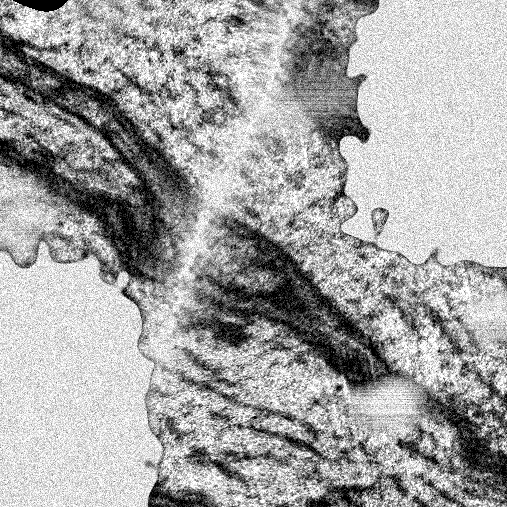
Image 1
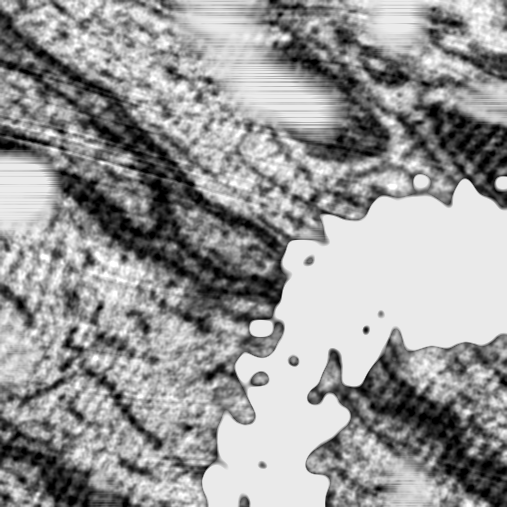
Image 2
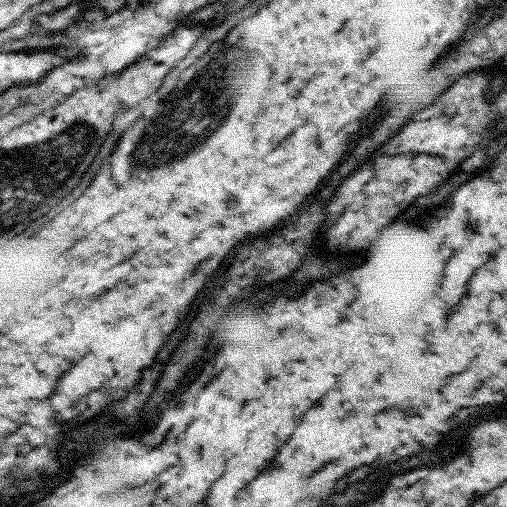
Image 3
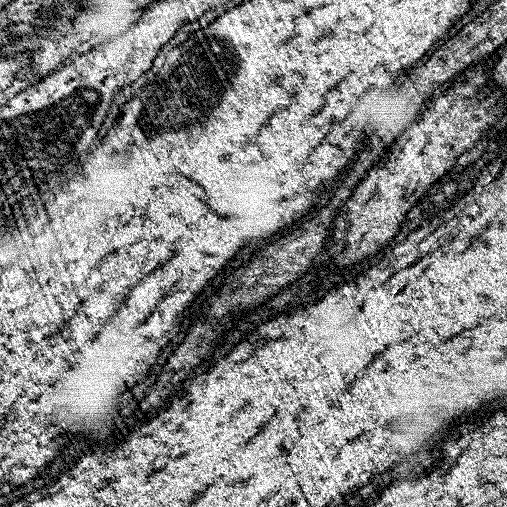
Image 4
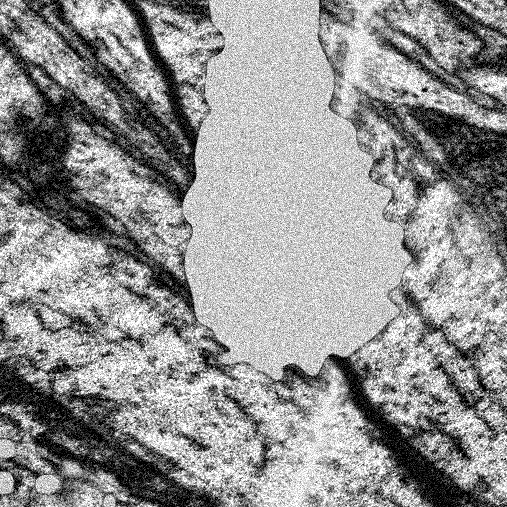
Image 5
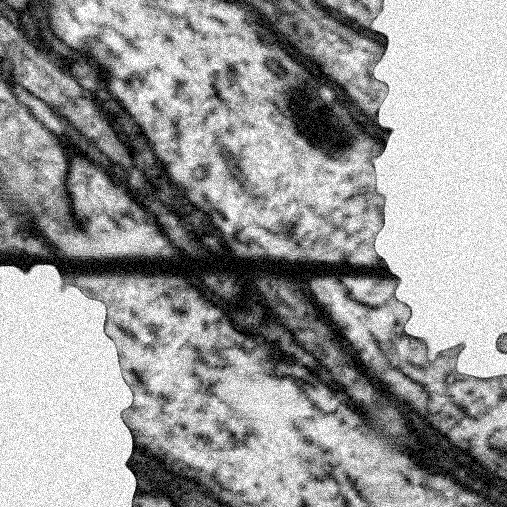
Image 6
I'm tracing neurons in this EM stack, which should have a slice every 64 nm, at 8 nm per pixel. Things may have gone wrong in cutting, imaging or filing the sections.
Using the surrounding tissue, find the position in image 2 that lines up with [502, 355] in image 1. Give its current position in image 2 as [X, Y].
[496, 361]

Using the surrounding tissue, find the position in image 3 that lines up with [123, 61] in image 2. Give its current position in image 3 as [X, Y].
[375, 51]

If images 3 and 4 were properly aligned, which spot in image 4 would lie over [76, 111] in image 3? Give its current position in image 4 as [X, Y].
[80, 79]

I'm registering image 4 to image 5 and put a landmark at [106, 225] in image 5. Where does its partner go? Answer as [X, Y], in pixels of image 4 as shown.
[418, 216]

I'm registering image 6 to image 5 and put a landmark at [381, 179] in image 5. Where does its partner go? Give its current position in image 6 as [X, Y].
[374, 203]

